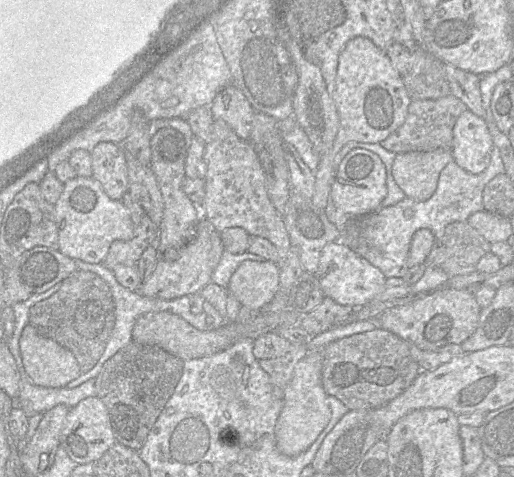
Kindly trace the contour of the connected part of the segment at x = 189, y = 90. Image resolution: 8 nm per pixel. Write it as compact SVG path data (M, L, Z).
M207 20L184 43L159 62L152 71L145 75L112 108L99 115L76 136L55 151L48 159L48 170L55 172L57 165L63 161L68 161L72 153L76 150L83 149L91 153L100 142L111 142L122 145L131 130L132 118L136 111L140 111L149 121L171 118L185 119L191 111L199 107L210 107L218 92L229 83L232 83L229 66L218 44L213 25L210 20Z

